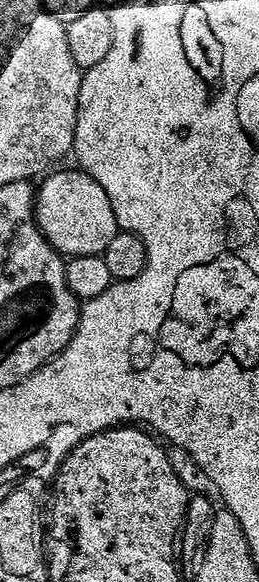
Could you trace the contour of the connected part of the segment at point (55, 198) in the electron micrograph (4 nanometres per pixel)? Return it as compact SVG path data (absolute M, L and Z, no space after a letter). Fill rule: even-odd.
M62 171L51 172L41 182L42 189L40 185L36 193L34 215L40 231L63 258L103 256L108 243L112 243L112 239L116 239L120 232L116 211L112 211L112 202L104 187L81 171L58 172Z

